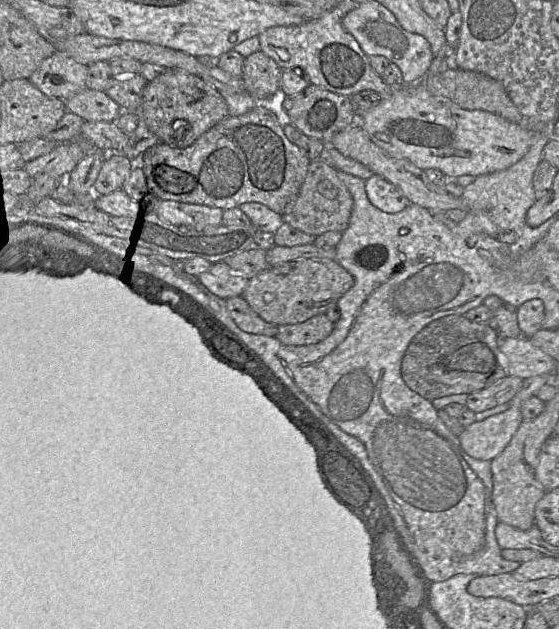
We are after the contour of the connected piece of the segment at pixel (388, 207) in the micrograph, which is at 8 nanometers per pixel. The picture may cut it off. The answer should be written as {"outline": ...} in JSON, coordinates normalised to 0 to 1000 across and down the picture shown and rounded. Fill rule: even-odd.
{"outline":[[[683,280],[658,283],[653,300],[662,321],[685,337],[712,339],[733,324],[719,304]]]}

